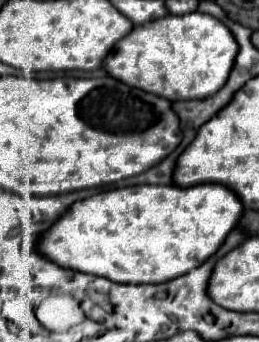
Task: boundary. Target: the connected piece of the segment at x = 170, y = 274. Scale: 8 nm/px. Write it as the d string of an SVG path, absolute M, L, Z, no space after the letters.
M203 183L189 189L177 185L135 185L123 189L109 189L75 201L57 223L47 229L37 243L37 253L57 263L59 267L105 277L115 283L165 283L189 273L211 257L229 231L237 227L243 205L225 185Z

